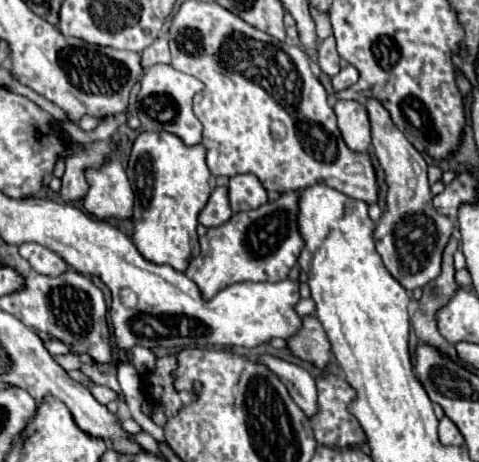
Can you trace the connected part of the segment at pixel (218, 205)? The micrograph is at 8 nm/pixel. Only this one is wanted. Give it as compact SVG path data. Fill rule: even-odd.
M215 187L205 209L199 213L199 223L205 227L219 227L231 219L227 187Z

